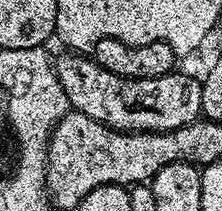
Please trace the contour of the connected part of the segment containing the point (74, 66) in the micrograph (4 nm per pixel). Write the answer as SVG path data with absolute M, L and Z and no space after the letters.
M61 52L55 58L55 69L59 76L59 84L63 84L63 92L69 98L70 107L78 114L91 116L91 120L99 120L116 130L127 130L130 134L151 132L171 132L175 128L183 128L187 124L198 121L201 112L201 82L184 72L164 74L158 78L124 78L115 72L107 72L94 62L92 57L81 52Z

